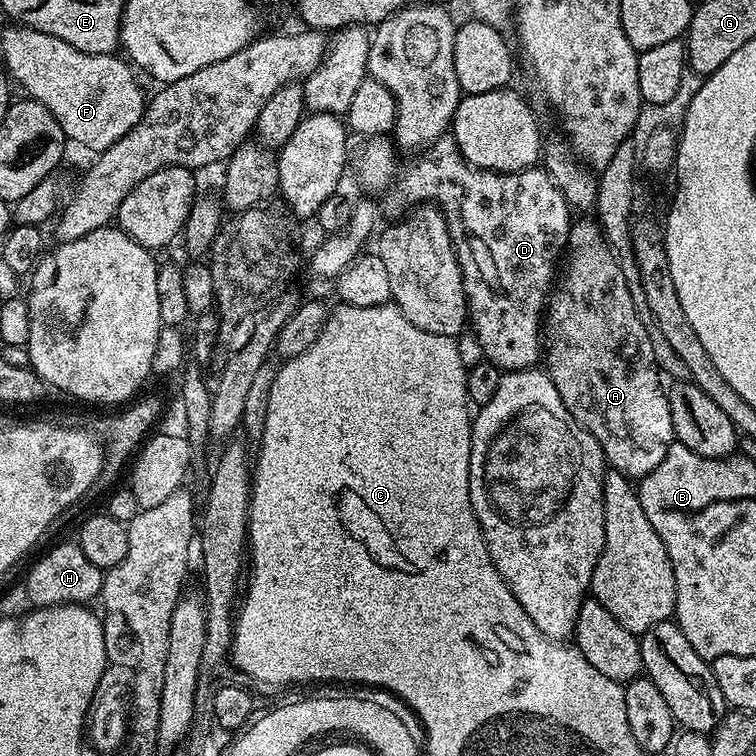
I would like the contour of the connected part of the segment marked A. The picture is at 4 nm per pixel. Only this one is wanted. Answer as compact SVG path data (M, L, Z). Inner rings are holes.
M588 218L577 219L568 232L562 271L542 313L542 352L546 360L548 356L546 371L558 390L558 398L562 398L566 410L598 442L605 461L624 476L639 478L650 474L666 458L666 450L674 442L674 422L670 422L665 385L660 385L656 352L648 337L649 325L638 307L633 285L632 288L628 285L629 277L620 269L599 223L592 218L584 219Z

